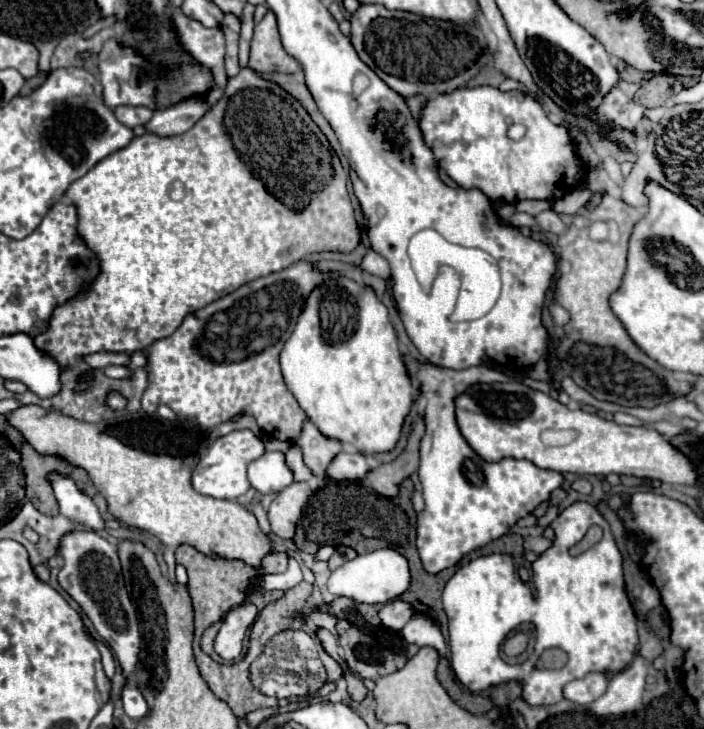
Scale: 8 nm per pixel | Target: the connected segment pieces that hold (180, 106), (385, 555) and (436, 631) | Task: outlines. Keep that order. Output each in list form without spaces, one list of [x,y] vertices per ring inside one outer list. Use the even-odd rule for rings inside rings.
[[[212,88],[204,98],[184,98],[184,102],[176,102],[172,106],[154,110],[152,120],[146,124],[146,130],[158,136],[184,134],[210,110],[214,102],[220,100],[220,96],[222,96],[222,90]]]
[[[382,548],[382,550],[374,550],[370,554],[356,556],[354,560],[350,560],[344,566],[340,566],[338,570],[334,570],[328,580],[328,590],[334,596],[348,596],[356,602],[366,602],[366,604],[386,604],[386,602],[398,598],[400,594],[404,594],[408,590],[408,586],[410,586],[408,560],[392,548]]]
[[[412,616],[412,620],[400,631],[402,638],[408,645],[414,646],[432,646],[440,654],[446,654],[446,642],[440,634],[440,628],[434,620],[428,616]]]

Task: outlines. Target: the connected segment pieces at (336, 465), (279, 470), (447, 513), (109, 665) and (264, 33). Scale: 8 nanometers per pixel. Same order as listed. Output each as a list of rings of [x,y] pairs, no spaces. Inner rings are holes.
[[[340,452],[334,458],[332,466],[328,468],[328,478],[334,478],[334,480],[364,480],[364,474],[368,474],[368,470],[372,470],[372,468],[362,454]]]
[[[266,452],[248,466],[248,480],[260,494],[280,492],[292,482],[292,472],[282,452]]]
[[[404,356],[404,362],[406,362],[408,374],[414,376],[420,384],[420,396],[426,398],[426,408],[424,408],[426,434],[420,444],[420,468],[418,468],[418,478],[422,482],[426,510],[418,514],[416,546],[418,546],[418,554],[422,558],[424,570],[436,574],[448,566],[454,566],[470,550],[486,546],[488,542],[504,536],[508,532],[508,528],[516,524],[518,518],[530,514],[540,502],[548,500],[550,492],[556,490],[564,478],[558,472],[538,468],[528,460],[502,458],[500,462],[484,462],[460,434],[460,428],[456,426],[456,416],[454,416],[454,400],[460,394],[464,394],[464,390],[468,390],[468,386],[506,382],[508,378],[502,372],[492,370],[488,366],[472,366],[466,370],[448,370],[448,368],[432,366],[430,362],[420,362],[416,358],[406,358],[406,356]]]
[[[98,642],[98,650],[100,650],[100,654],[102,654],[102,666],[104,666],[104,672],[106,672],[108,678],[112,678],[112,676],[114,676],[114,668],[116,668],[114,658],[112,658],[112,652],[110,652],[110,648],[108,648],[106,644],[100,644],[100,642]]]
[[[268,10],[266,16],[262,18],[262,22],[256,24],[256,28],[254,28],[248,66],[260,74],[296,72],[300,68],[298,62],[292,56],[288,56],[280,44],[276,16],[272,10]]]

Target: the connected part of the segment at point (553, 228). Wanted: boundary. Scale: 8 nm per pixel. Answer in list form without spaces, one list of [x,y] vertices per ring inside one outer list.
[[[544,210],[542,214],[536,216],[536,220],[538,220],[538,224],[542,226],[542,230],[546,230],[546,232],[560,234],[560,232],[566,230],[566,224],[564,224],[564,222],[560,220],[560,216],[558,216],[556,212],[552,212],[552,210]]]

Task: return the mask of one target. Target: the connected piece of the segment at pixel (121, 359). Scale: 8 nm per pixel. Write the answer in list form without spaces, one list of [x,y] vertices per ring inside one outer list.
[[[100,352],[100,354],[84,356],[84,362],[90,364],[92,368],[104,370],[110,364],[126,364],[126,362],[130,362],[130,354],[124,354],[124,352]]]

